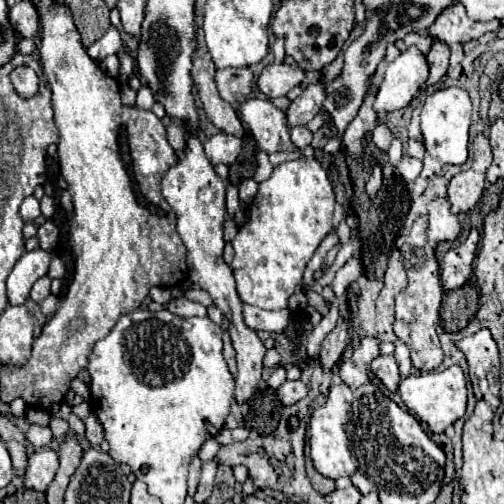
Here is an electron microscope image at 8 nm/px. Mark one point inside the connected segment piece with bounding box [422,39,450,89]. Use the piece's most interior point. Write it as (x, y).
(438, 57)

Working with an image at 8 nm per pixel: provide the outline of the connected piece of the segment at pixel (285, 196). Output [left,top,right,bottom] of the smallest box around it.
[230,157,334,309]

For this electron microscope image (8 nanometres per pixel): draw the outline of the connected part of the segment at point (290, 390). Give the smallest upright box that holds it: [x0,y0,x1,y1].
[276,381,308,405]

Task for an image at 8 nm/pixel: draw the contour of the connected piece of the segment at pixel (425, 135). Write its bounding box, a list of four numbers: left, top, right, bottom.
[422,87,472,165]

